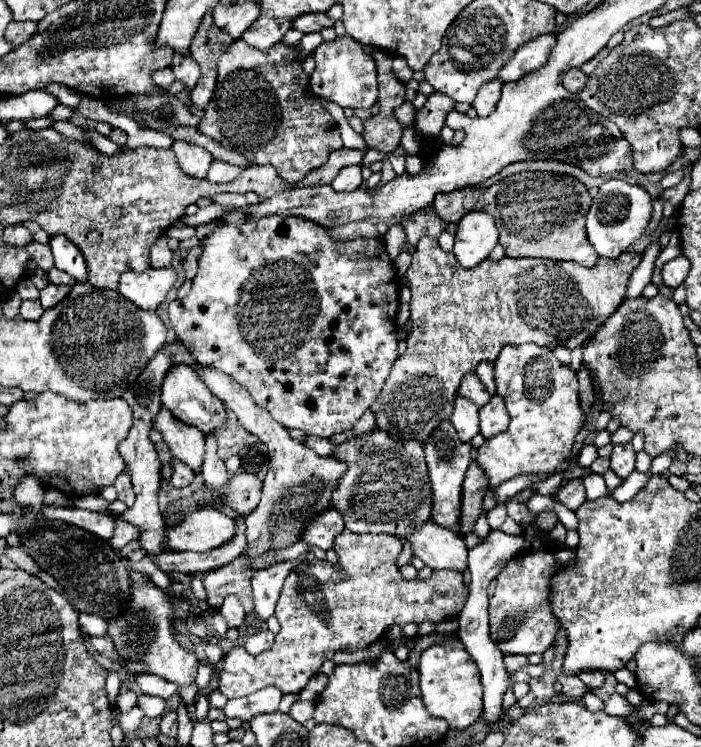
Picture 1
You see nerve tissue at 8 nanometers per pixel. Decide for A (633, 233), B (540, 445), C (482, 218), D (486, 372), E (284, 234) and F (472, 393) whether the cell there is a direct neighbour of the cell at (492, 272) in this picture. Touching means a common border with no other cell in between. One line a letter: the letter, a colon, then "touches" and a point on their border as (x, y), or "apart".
A: touches (613, 259)
B: touches (520, 345)
C: touches (462, 265)
D: touches (483, 362)
E: touches (384, 381)
F: touches (461, 381)

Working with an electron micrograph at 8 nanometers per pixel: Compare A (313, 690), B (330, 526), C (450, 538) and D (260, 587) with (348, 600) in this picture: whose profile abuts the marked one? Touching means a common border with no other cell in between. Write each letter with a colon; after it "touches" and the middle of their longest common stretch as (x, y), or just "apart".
A: touches (307, 682)
B: touches (336, 538)
C: touches (448, 569)
D: touches (282, 587)

